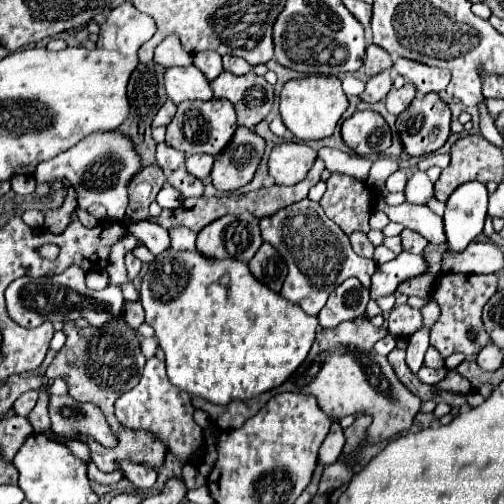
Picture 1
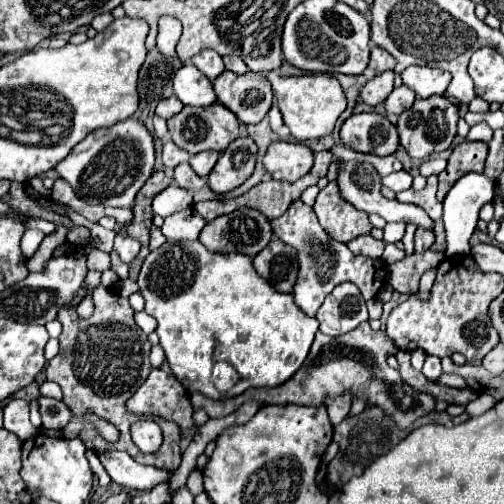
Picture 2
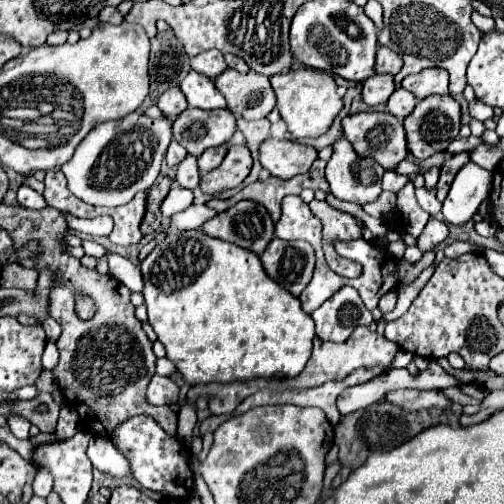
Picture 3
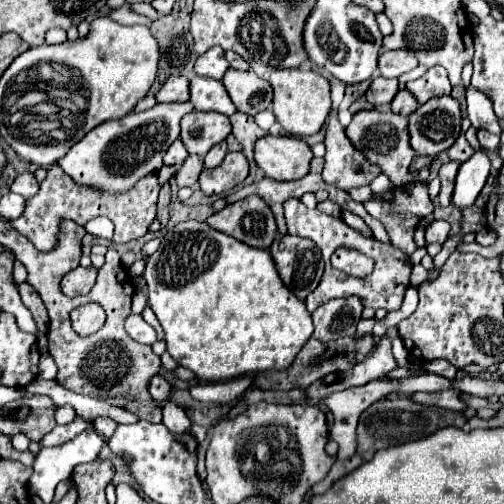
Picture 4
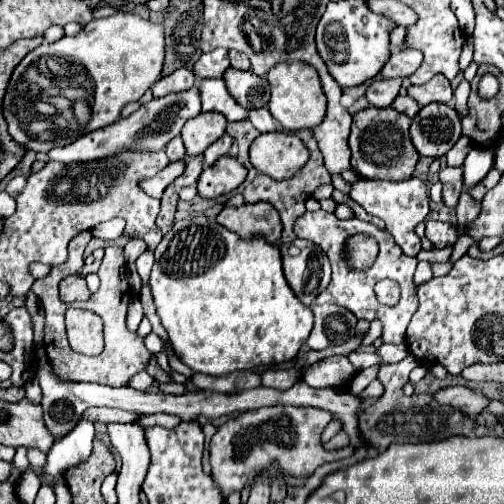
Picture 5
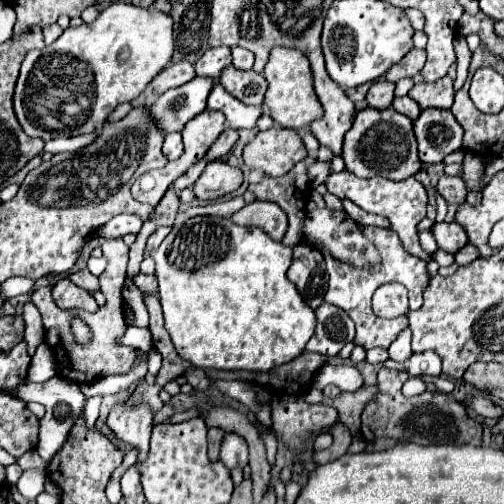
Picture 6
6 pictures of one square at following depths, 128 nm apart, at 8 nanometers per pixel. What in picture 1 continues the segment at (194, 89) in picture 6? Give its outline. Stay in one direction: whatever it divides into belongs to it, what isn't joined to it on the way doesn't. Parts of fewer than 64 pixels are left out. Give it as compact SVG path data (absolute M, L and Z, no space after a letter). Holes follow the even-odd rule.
M120 130L94 132L92 136L86 136L80 144L66 150L64 154L42 162L36 168L34 178L36 178L36 182L52 182L54 178L56 180L66 178L70 182L70 186L76 190L80 208L88 208L90 204L98 202L108 208L110 218L122 220L124 212L128 208L126 186L128 186L128 180L132 180L132 176L136 176L136 172L140 172L140 166L142 166L142 158L136 152L136 146L130 140L130 136L122 134Z

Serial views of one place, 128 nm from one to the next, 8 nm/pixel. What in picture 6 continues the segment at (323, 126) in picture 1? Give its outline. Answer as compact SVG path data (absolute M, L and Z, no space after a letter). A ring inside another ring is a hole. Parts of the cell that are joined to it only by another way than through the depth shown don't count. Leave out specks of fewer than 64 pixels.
M274 46L270 50L270 58L264 68L264 78L268 80L264 104L270 108L270 116L274 118L274 122L278 122L282 128L298 130L322 116L322 104L318 102L318 98L314 94L310 62L304 56L304 52L300 52L298 48Z

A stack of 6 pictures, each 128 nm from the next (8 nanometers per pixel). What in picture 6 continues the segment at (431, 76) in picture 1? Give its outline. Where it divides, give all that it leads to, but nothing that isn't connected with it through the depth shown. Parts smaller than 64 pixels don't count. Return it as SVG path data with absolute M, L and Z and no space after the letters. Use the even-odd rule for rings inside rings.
M444 76L436 82L422 82L414 84L408 92L412 100L416 100L422 108L450 108L454 102L454 86L452 78Z

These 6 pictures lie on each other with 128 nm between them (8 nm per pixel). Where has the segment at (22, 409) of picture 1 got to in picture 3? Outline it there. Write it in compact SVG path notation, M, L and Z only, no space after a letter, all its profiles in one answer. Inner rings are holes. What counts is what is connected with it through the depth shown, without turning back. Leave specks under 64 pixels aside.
M8 416L8 424L10 424L10 430L12 430L12 434L16 438L20 438L20 440L28 440L30 438L30 434L28 434L30 422L26 418L22 418L22 416Z

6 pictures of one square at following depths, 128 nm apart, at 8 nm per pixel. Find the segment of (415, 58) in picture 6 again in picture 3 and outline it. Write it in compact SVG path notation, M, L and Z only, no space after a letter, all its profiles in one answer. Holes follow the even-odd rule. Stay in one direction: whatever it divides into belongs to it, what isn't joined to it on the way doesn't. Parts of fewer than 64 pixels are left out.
M380 46L378 54L376 54L376 72L378 74L392 74L396 76L402 68L402 60L396 52L392 52L390 48Z

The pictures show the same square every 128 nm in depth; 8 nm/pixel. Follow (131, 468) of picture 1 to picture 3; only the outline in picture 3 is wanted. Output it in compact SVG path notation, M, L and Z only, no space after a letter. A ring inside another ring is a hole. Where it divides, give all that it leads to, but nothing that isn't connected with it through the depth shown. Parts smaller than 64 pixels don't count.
M92 436L92 444L86 448L86 452L92 466L100 472L108 472L116 478L130 474L126 458L112 446L112 442L106 436Z

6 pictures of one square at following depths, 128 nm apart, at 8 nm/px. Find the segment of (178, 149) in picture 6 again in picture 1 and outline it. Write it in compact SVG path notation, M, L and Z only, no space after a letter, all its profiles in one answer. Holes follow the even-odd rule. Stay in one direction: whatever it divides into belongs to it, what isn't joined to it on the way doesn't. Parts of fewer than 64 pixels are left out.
M158 144L158 148L156 148L156 160L158 160L158 166L166 172L166 174L170 174L170 172L174 172L176 168L180 168L182 164L184 164L184 160L186 160L186 154L184 152L178 152L178 150L174 150L174 148L170 148L168 144Z

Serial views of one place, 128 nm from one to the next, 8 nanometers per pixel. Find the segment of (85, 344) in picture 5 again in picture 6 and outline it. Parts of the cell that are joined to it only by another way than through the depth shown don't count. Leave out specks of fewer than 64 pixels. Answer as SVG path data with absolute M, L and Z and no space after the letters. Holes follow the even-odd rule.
M74 318L72 320L72 332L74 332L74 336L76 336L76 340L80 342L80 344L86 344L88 340L90 340L90 328L80 320L80 318Z

